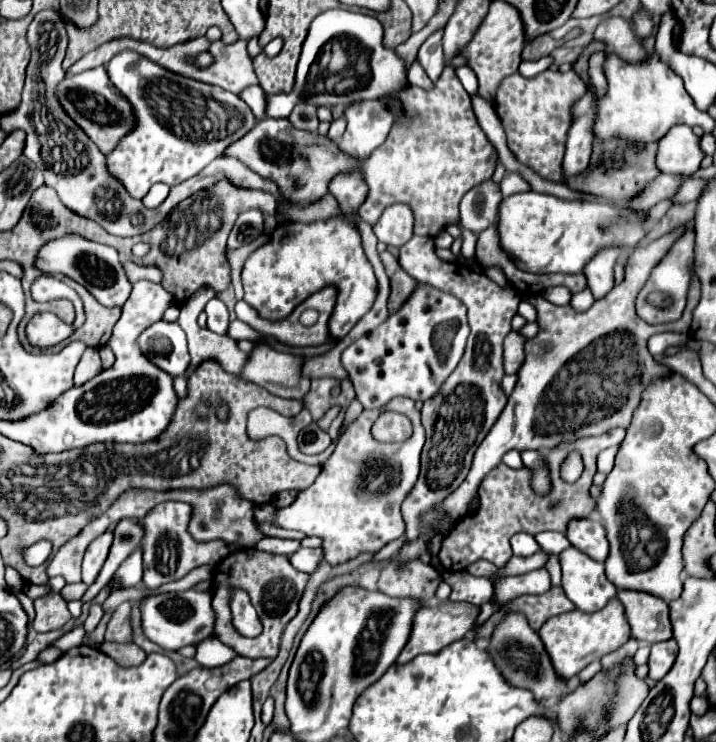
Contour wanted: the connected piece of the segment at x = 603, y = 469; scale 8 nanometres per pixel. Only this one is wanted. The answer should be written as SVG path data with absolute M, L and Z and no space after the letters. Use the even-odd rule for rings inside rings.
M611 447L611 449L601 451L599 457L597 457L597 471L599 471L599 473L609 473L609 471L613 469L615 455L617 455L617 447Z

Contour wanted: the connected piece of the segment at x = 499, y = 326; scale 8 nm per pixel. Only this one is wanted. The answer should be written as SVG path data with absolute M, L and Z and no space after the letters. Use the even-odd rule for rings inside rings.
M411 237L399 249L399 265L417 281L427 281L427 285L435 285L455 297L459 297L467 305L467 317L471 325L471 335L467 339L465 353L455 367L455 371L445 379L439 393L427 399L421 409L421 421L427 431L427 441L421 455L421 475L407 501L403 503L403 519L407 529L423 529L419 527L419 519L423 513L431 509L431 505L439 505L449 493L453 493L469 473L471 459L495 425L501 415L507 397L501 391L503 379L503 339L511 331L511 319L517 313L519 293L513 287L499 287L485 275L479 275L463 263L445 263L435 255L431 237Z

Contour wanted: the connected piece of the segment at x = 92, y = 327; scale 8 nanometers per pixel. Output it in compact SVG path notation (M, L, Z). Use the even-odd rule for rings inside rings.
M63 277L63 281L69 287L73 287L79 293L79 297L83 299L87 321L79 329L79 339L83 339L89 347L102 347L107 343L107 339L110 339L113 327L119 320L122 309L120 307L103 307L101 303L97 303L95 297L85 297L85 289L79 283L69 281L67 277Z

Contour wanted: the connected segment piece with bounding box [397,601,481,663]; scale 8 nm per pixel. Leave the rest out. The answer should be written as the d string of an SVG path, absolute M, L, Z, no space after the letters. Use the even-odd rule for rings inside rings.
M445 601L435 607L421 607L413 619L411 637L409 637L407 645L403 647L401 655L397 657L397 663L407 663L415 655L421 655L421 653L439 653L443 647L463 639L473 629L479 611L481 609L473 603L455 603L455 601Z

